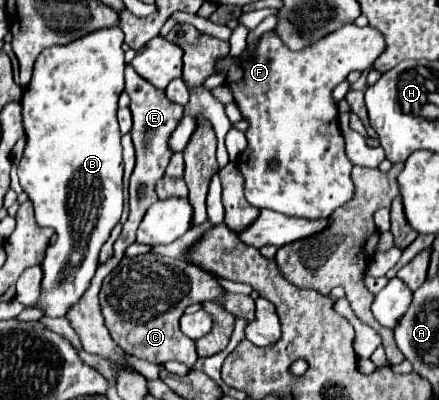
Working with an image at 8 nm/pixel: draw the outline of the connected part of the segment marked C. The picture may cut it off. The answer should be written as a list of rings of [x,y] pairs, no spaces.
[[[154,252],[124,258],[106,278],[100,290],[100,306],[106,328],[114,342],[122,346],[128,354],[144,358],[152,364],[164,364],[168,360],[178,360],[186,364],[190,370],[198,360],[196,344],[182,336],[178,328],[178,318],[190,304],[202,304],[204,300],[222,298],[222,306],[230,306],[234,316],[242,316],[252,320],[254,316],[254,300],[250,296],[238,296],[230,292],[222,292],[220,284],[202,268],[158,256]]]

